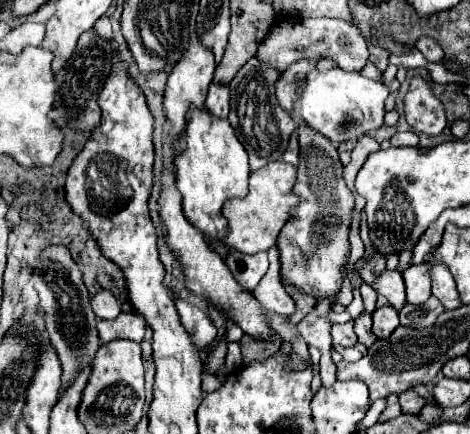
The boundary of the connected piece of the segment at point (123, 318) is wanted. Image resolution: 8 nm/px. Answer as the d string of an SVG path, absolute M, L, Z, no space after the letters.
M121 312L113 320L97 320L97 330L99 330L101 342L111 342L111 340L117 340L117 338L141 342L145 328L147 328L145 318L131 314L131 312L129 314Z

